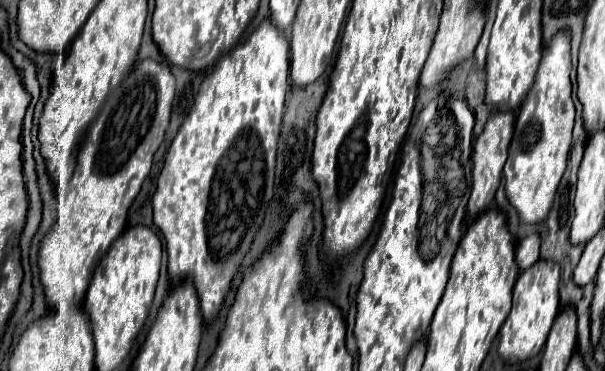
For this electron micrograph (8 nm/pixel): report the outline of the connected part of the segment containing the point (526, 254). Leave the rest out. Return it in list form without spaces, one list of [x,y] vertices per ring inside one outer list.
[[[529,235],[525,237],[519,247],[517,247],[517,253],[515,253],[515,261],[517,265],[521,267],[521,271],[529,269],[533,263],[537,263],[539,259],[539,235]]]

